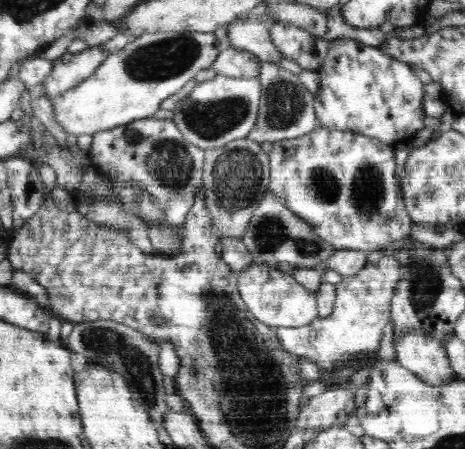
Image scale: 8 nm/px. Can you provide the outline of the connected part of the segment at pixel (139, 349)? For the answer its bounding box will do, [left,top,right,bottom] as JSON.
[66,319,169,426]

